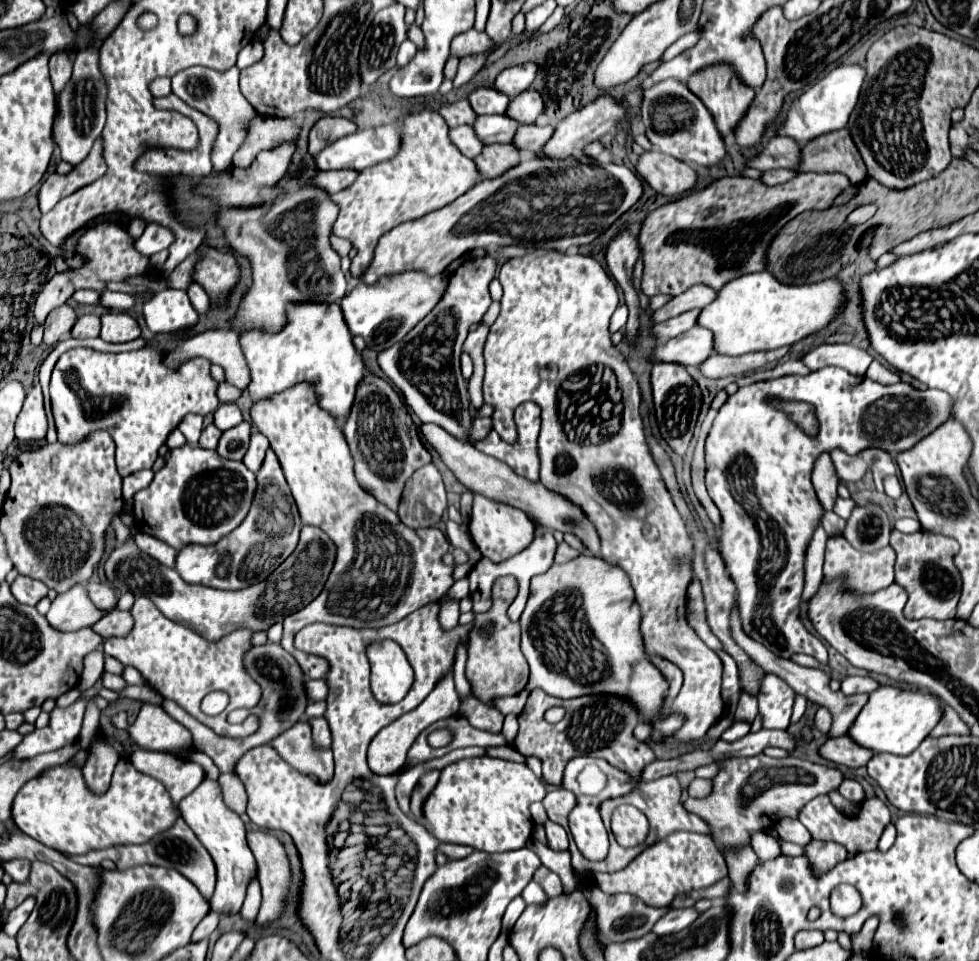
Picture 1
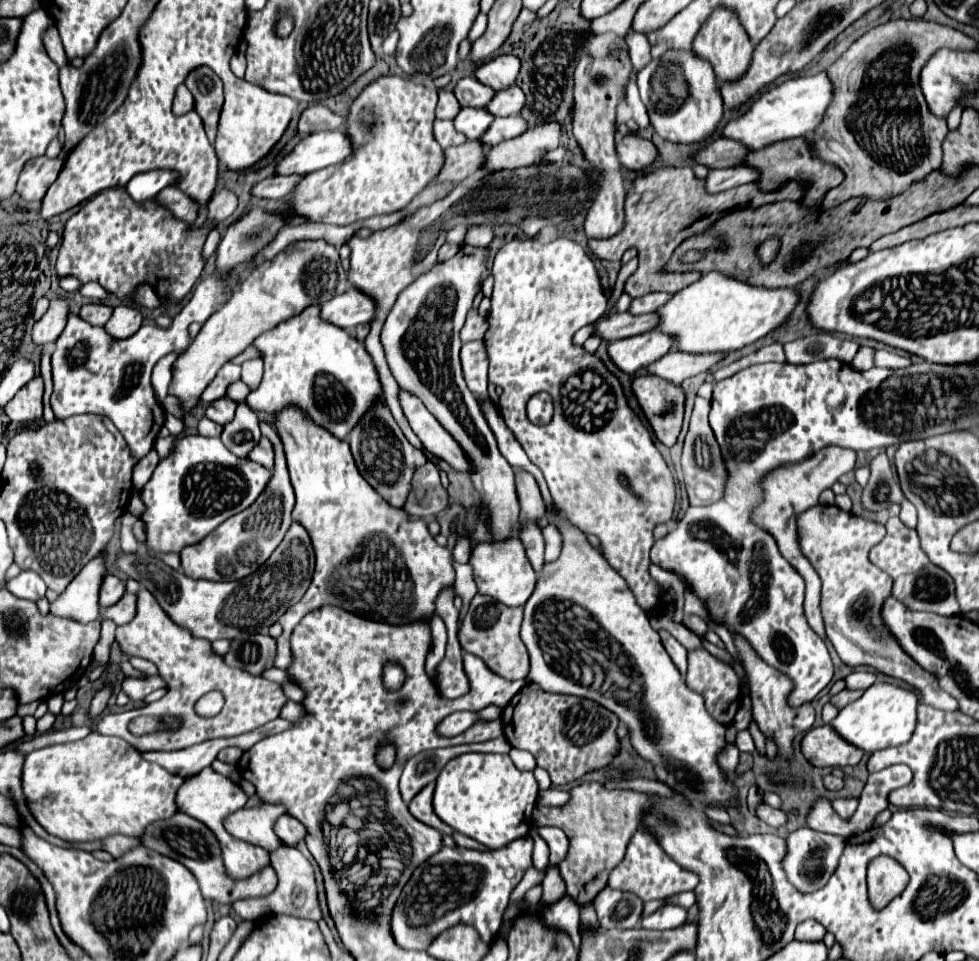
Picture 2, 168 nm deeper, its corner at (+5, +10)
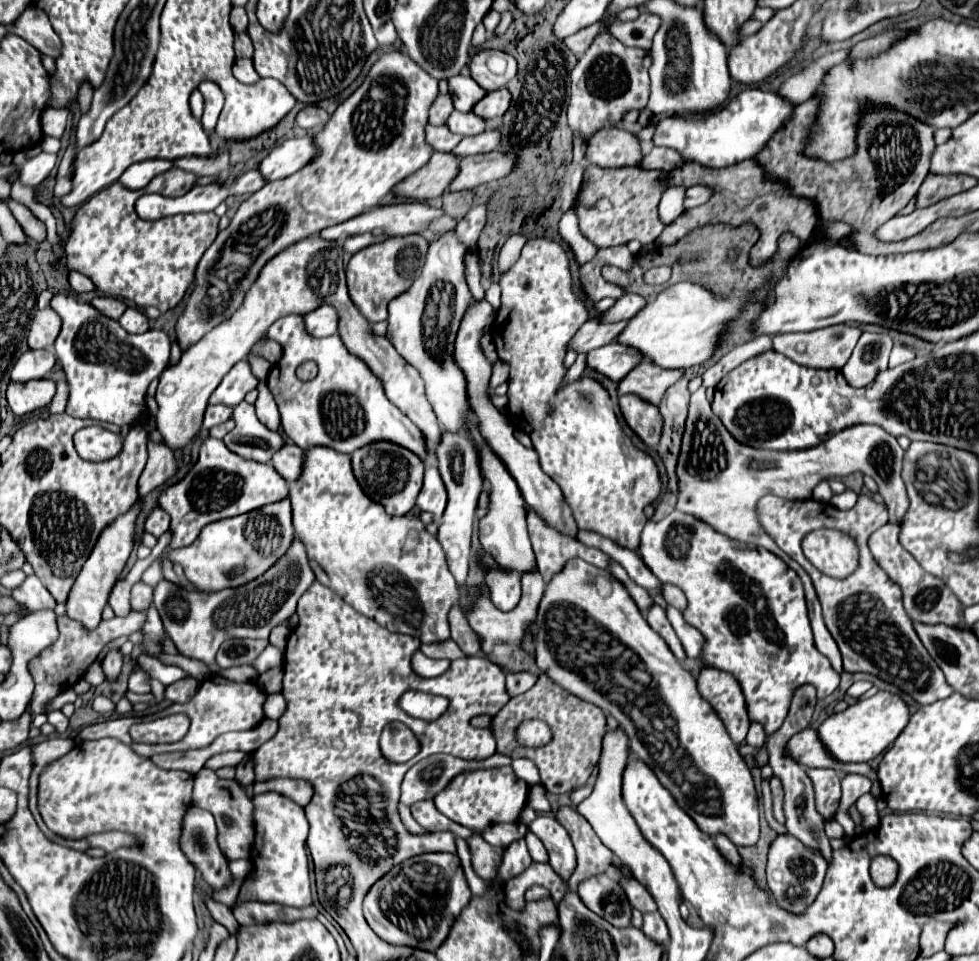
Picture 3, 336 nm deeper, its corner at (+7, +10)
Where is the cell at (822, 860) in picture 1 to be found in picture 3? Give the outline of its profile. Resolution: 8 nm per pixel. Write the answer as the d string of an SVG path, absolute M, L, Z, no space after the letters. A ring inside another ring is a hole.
M779 835L769 849L769 861L767 861L767 887L773 891L777 903L793 913L803 913L817 893L821 891L825 873L829 863L821 853L813 849L805 849L801 841L797 841L793 835Z

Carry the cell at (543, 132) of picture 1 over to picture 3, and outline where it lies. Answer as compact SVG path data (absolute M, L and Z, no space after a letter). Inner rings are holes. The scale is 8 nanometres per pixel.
M485 129L479 135L463 137L463 141L453 149L457 157L467 157L467 155L477 155L477 153L489 153L497 149L501 141L501 131L499 129Z

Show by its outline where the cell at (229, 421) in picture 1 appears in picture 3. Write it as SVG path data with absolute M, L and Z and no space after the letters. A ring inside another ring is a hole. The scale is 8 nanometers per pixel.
M209 405L207 411L205 411L203 427L205 427L205 429L211 429L211 427L215 427L215 425L221 425L221 423L225 423L227 419L231 419L231 413L233 413L233 409L227 407L227 405Z

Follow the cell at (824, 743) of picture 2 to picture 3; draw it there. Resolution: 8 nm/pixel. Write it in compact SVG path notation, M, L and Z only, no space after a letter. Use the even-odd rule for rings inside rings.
M807 727L805 731L801 731L789 739L789 753L795 761L799 761L801 765L807 765L807 767L827 767L827 769L835 769L839 773L859 773L865 777L875 777L875 773L871 771L871 767L867 763L845 765L845 763L833 759L831 753L827 753L825 745L821 743L817 731L811 727Z

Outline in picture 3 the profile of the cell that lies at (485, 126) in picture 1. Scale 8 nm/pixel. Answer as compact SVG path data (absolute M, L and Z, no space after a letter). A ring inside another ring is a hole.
M453 111L447 119L447 127L459 135L477 135L477 133L485 131L487 123L485 123L485 119L477 117L473 111L469 111L469 113Z

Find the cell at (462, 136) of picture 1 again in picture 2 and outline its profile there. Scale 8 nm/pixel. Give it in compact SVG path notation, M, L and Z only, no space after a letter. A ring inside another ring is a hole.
M435 121L435 127L433 127L433 135L437 139L437 143L447 149L451 145L463 145L467 141L467 137L463 137L461 133L455 131L453 127L453 121Z

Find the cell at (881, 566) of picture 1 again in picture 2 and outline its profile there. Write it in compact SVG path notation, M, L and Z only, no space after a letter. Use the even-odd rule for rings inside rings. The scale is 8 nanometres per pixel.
M815 505L797 517L797 541L801 553L809 559L823 581L821 611L827 637L845 665L873 667L915 687L923 695L923 703L955 711L957 701L939 687L939 681L933 673L925 671L911 655L903 651L881 617L883 603L887 597L891 597L893 581L879 567L871 565L869 549L883 539L883 533L885 527L881 523L847 513L835 505Z

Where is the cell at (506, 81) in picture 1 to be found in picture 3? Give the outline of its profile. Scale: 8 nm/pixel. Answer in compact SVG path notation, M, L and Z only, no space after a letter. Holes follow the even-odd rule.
M479 51L471 63L471 77L485 89L503 89L517 75L517 61L505 51Z

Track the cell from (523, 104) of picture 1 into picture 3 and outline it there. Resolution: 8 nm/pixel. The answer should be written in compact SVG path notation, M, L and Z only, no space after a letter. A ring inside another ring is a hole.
M497 89L487 93L475 107L473 113L477 113L483 119L495 119L503 117L511 105L511 93L507 89Z

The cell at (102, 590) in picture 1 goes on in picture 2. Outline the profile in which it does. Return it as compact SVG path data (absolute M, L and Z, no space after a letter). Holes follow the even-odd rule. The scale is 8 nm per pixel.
M105 575L103 585L101 585L101 599L99 599L101 607L107 609L115 605L123 597L123 593L125 593L125 581L115 575Z

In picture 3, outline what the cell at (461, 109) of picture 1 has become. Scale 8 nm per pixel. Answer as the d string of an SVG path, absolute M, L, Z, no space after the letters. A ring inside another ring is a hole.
M439 95L429 111L429 123L431 125L443 125L447 121L447 117L453 113L453 103L451 103L451 95Z

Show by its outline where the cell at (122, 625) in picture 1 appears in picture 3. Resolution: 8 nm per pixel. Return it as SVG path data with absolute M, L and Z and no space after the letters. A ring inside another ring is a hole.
M135 583L131 593L131 611L145 611L153 603L153 587L145 583Z

